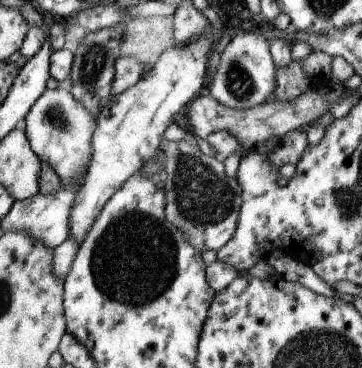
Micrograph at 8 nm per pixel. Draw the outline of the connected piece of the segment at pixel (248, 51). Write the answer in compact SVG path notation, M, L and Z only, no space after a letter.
M239 29L222 50L216 72L210 80L209 87L205 88L205 92L212 96L220 106L226 106L232 110L248 110L270 100L276 86L274 76L276 76L276 67L269 53L266 38L253 30Z

